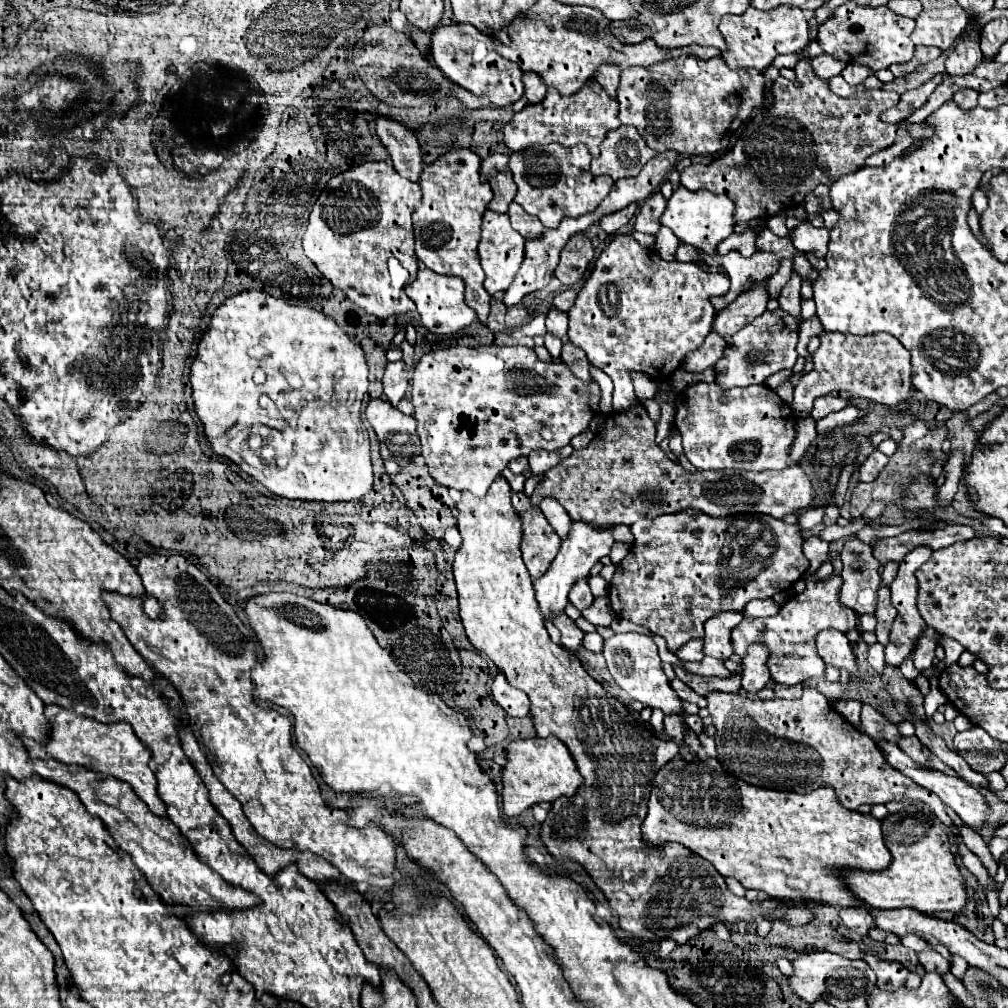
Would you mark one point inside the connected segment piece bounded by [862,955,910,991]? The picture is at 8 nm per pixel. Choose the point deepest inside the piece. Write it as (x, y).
(891, 975)

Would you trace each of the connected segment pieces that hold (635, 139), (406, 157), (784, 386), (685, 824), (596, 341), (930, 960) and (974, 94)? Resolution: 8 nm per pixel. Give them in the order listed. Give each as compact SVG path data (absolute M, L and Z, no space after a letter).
M622 125L606 135L600 147L600 155L590 163L590 173L608 175L614 181L636 177L654 155L656 151L646 145L636 127Z
M384 117L376 121L376 133L392 157L392 167L402 177L418 183L422 167L424 167L418 137L406 131L406 127L402 127L400 123L384 119Z
M788 378L780 384L776 389L776 394L786 404L790 405L793 401L794 386L789 382Z
M676 757L660 769L654 777L648 817L642 823L642 837L644 845L650 847L662 847L672 841L684 845L692 853L710 861L720 875L738 879L744 889L758 889L770 897L776 895L782 899L826 903L834 907L862 905L854 895L850 895L850 891L846 891L848 887L836 879L834 869L856 867L864 871L882 871L892 861L882 839L880 821L872 815L860 815L842 807L832 787L820 787L808 795L754 787L734 775L724 775L720 761L710 757L692 757L690 761Z
M632 233L616 235L616 239L602 251L596 259L590 277L576 297L576 305L568 311L568 339L582 347L590 359L590 363L602 369L614 384L612 404L614 411L622 411L637 400L630 373L640 371L654 379L666 381L672 377L676 369L684 363L686 353L696 351L704 337L712 329L714 307L710 299L714 295L726 295L730 289L730 279L720 273L706 273L690 263L668 263L658 257L654 249L644 249Z
M932 949L920 951L920 953L918 953L918 963L920 963L926 971L934 971L934 973L938 973L938 975L944 975L944 973L950 971L948 961L946 961L940 953L936 953L936 951L932 951Z
M960 89L956 91L956 103L962 107L962 109L970 109L970 107L976 107L978 105L978 91L974 89Z

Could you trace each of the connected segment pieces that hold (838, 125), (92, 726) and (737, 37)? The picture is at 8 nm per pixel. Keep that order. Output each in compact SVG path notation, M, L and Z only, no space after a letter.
M801 59L796 69L796 79L788 81L784 77L778 77L772 87L770 105L754 115L746 127L742 127L736 143L728 153L714 159L710 165L690 165L680 173L680 185L688 189L708 189L716 195L726 195L734 201L736 211L734 219L738 221L750 221L758 217L770 217L776 215L792 205L798 205L804 201L808 193L812 193L820 183L830 185L832 181L854 173L864 167L866 159L886 147L890 147L896 139L896 125L882 123L878 117L882 111L894 107L898 103L898 93L884 91L884 89L864 89L854 93L852 97L844 99L834 95L828 89L826 81L816 79L814 69L810 67L809 59Z
M46 705L46 719L52 725L50 731L50 741L44 745L34 743L32 739L26 739L26 749L32 759L56 759L66 765L82 765L90 771L96 773L98 779L106 779L108 775L120 781L126 781L134 793L150 807L150 811L158 817L168 819L166 815L166 805L162 799L158 799L158 781L154 771L150 769L150 749L140 743L140 739L134 735L130 723L112 723L104 725L98 723L96 719L80 717L70 709L62 709L58 705Z
M782 5L770 11L748 7L742 15L726 15L720 21L720 33L726 41L726 51L720 57L730 69L756 69L766 71L774 57L780 53L800 53L808 45L808 21L798 7Z

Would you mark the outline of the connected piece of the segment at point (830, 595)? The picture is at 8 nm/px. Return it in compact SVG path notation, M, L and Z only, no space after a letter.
M806 575L806 585L808 585L806 591L802 595L792 597L786 605L782 605L778 615L770 619L744 617L742 623L732 631L732 643L734 643L736 655L740 657L746 655L746 649L752 643L762 643L770 649L768 667L770 667L772 679L784 685L794 685L794 683L804 683L810 679L824 677L824 663L820 655L816 653L816 643L814 643L820 631L830 627L838 631L848 631L856 627L854 611L838 603L838 591L842 587L840 575L832 575L832 579L826 583L816 583L814 575Z

